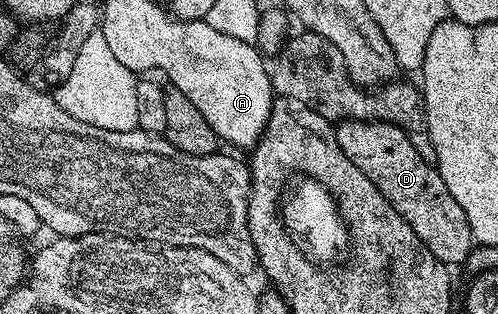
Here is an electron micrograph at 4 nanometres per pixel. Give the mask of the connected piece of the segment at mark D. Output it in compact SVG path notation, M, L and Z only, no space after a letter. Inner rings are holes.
M352 118L340 121L335 131L343 154L347 154L347 158L351 158L351 162L355 162L355 166L359 166L371 182L375 182L387 202L391 202L393 209L409 223L411 230L419 234L423 246L427 246L435 258L447 265L464 265L475 247L467 214L463 214L463 206L451 198L451 190L447 190L436 167L425 160L415 146L411 146L408 134L387 120Z

